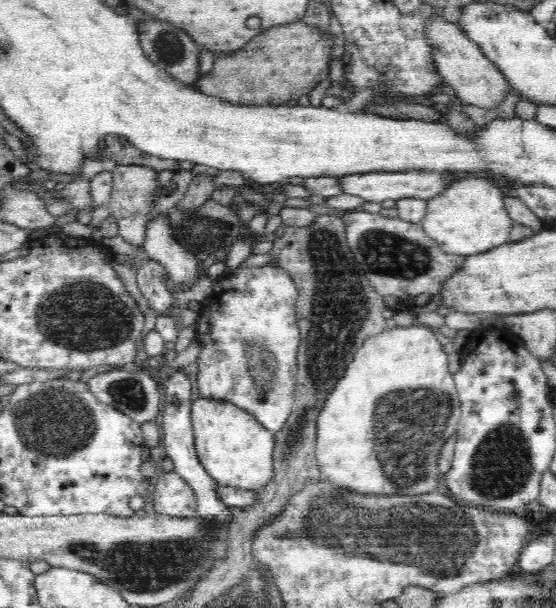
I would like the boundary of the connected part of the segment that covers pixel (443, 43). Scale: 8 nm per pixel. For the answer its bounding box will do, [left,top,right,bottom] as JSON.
[427,17,512,110]

